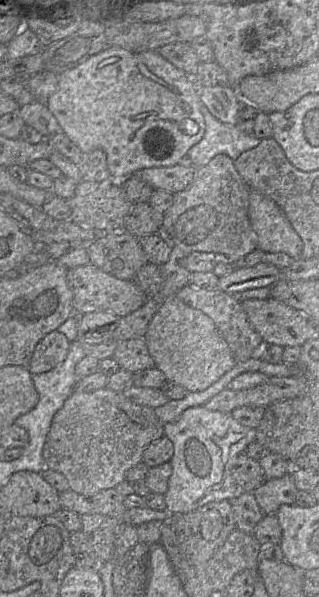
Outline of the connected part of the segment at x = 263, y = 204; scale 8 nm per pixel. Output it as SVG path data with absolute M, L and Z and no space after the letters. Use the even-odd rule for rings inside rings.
M250 191L248 216L257 235L258 249L264 253L282 252L300 259L302 239L272 199Z

